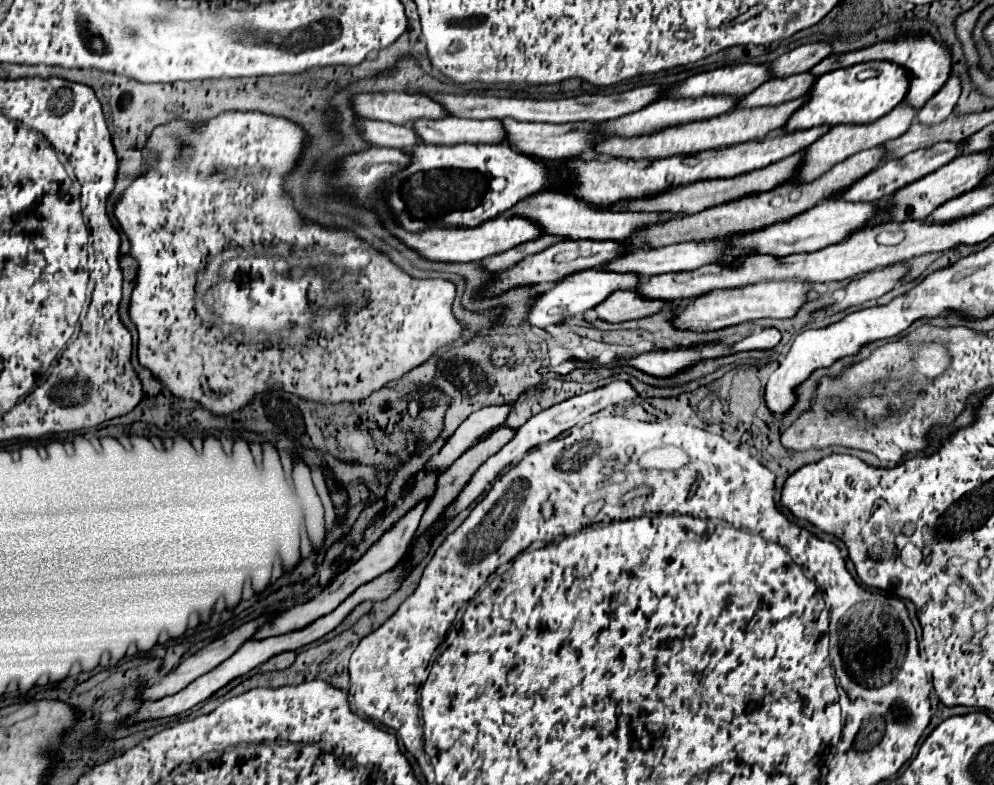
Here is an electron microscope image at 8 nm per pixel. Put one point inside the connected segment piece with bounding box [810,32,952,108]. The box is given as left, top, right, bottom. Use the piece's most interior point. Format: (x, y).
(928, 62)

